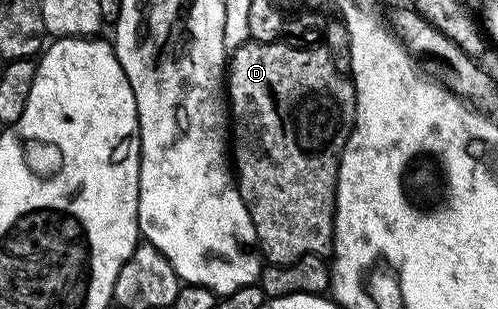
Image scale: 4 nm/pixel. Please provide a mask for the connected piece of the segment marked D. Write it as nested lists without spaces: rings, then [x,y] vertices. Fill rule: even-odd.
[[[249,40],[231,51],[226,66],[234,178],[250,212],[259,249],[274,266],[290,264],[307,254],[328,256],[332,253],[332,237],[336,231],[336,181],[340,154],[356,124],[356,83],[343,69],[340,71],[336,67],[326,47],[324,44],[292,46],[287,40]]]

